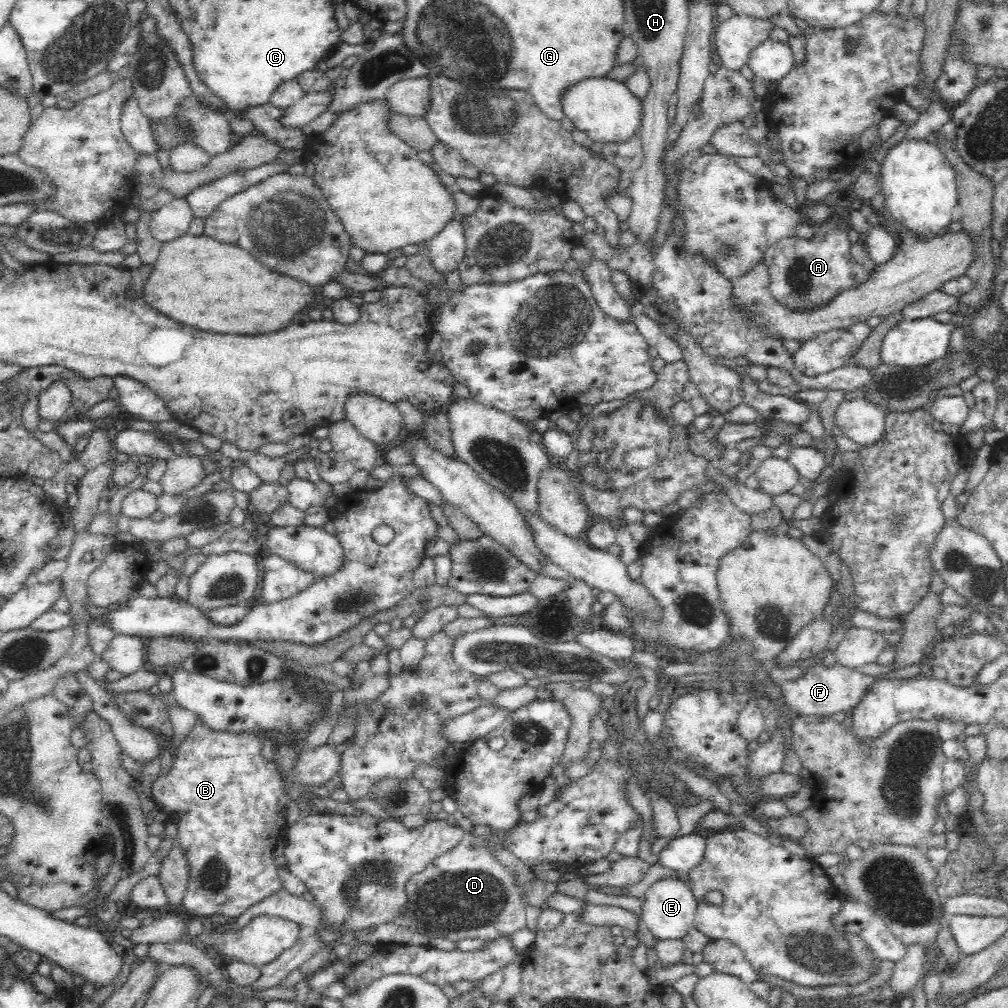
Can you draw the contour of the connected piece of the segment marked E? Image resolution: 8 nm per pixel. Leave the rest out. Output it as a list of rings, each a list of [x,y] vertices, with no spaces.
[[[662,878],[648,888],[641,906],[641,919],[658,940],[681,939],[691,928],[695,928],[697,906],[698,901],[687,884],[678,878]]]

